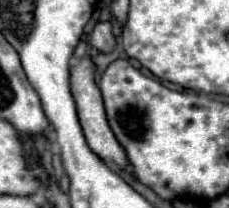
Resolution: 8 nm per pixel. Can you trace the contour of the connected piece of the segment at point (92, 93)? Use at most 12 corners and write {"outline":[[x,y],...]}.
{"outline":[[85,55],[71,67],[71,93],[91,151],[123,169],[127,155],[107,123]]}

